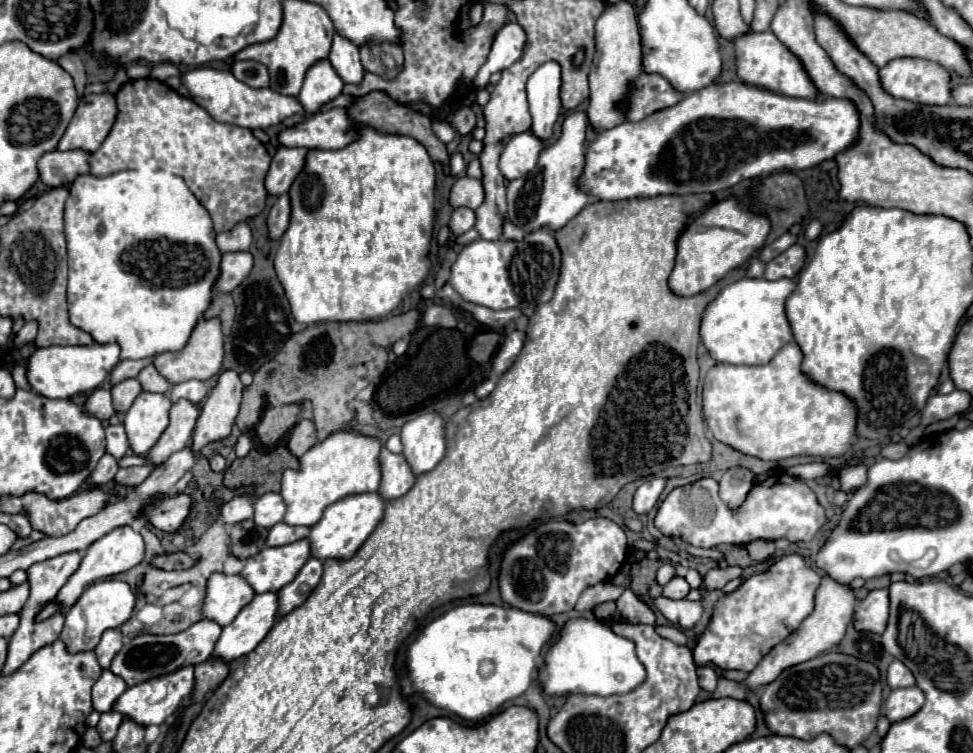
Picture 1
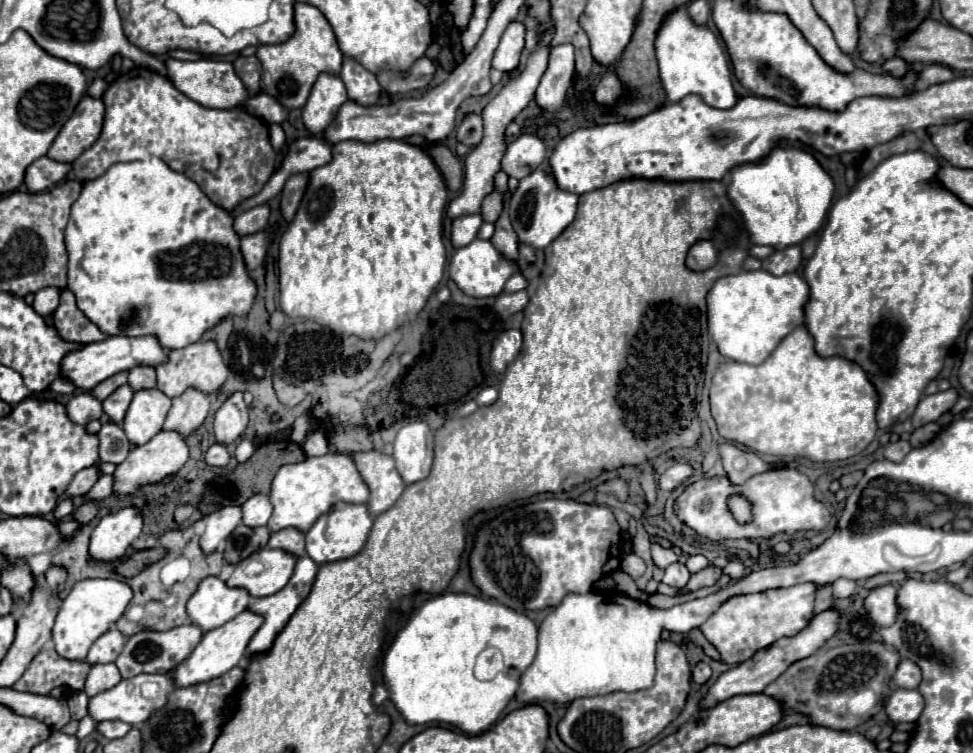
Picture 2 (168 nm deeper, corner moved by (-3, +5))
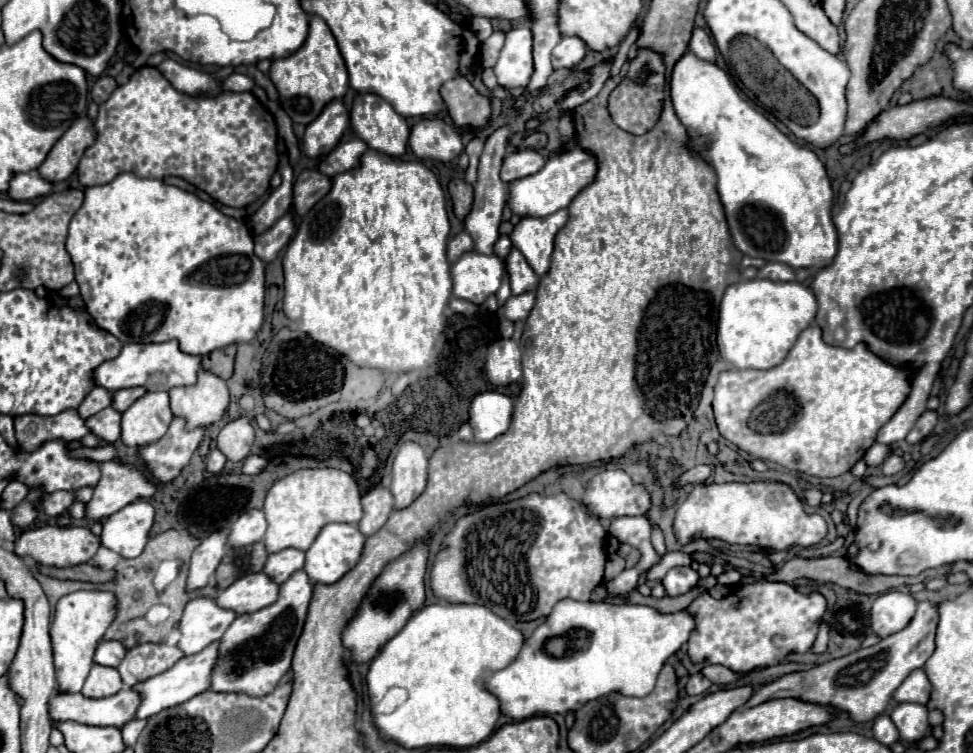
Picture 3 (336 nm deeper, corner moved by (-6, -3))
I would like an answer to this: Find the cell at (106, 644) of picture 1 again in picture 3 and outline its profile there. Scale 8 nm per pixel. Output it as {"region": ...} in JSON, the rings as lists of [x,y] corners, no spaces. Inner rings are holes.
{"region":[[[104,640],[96,648],[94,662],[96,664],[102,664],[102,666],[118,668],[118,664],[122,662],[122,656],[124,654],[126,654],[126,648],[124,648],[122,642],[118,642],[118,640]]]}

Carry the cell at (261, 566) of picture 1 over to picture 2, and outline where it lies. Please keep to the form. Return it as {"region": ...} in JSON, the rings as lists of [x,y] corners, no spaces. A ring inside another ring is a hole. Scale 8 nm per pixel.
{"region":[[[263,548],[251,554],[247,560],[239,562],[225,584],[231,588],[245,588],[255,598],[271,596],[289,582],[295,562],[297,560],[287,556],[283,550]],[[251,564],[257,564],[259,568],[251,570]]]}

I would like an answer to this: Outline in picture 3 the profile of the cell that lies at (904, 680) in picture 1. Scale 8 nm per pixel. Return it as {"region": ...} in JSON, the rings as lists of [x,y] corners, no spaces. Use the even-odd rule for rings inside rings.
{"region":[[[922,668],[914,670],[894,692],[896,702],[916,702],[926,704],[930,698],[930,680]]]}

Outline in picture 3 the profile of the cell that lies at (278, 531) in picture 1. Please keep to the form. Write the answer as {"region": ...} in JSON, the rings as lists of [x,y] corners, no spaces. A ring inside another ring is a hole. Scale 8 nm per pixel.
{"region":[[[284,548],[280,552],[274,552],[268,556],[264,572],[278,584],[286,582],[290,574],[300,570],[304,566],[304,552],[298,548]]]}

